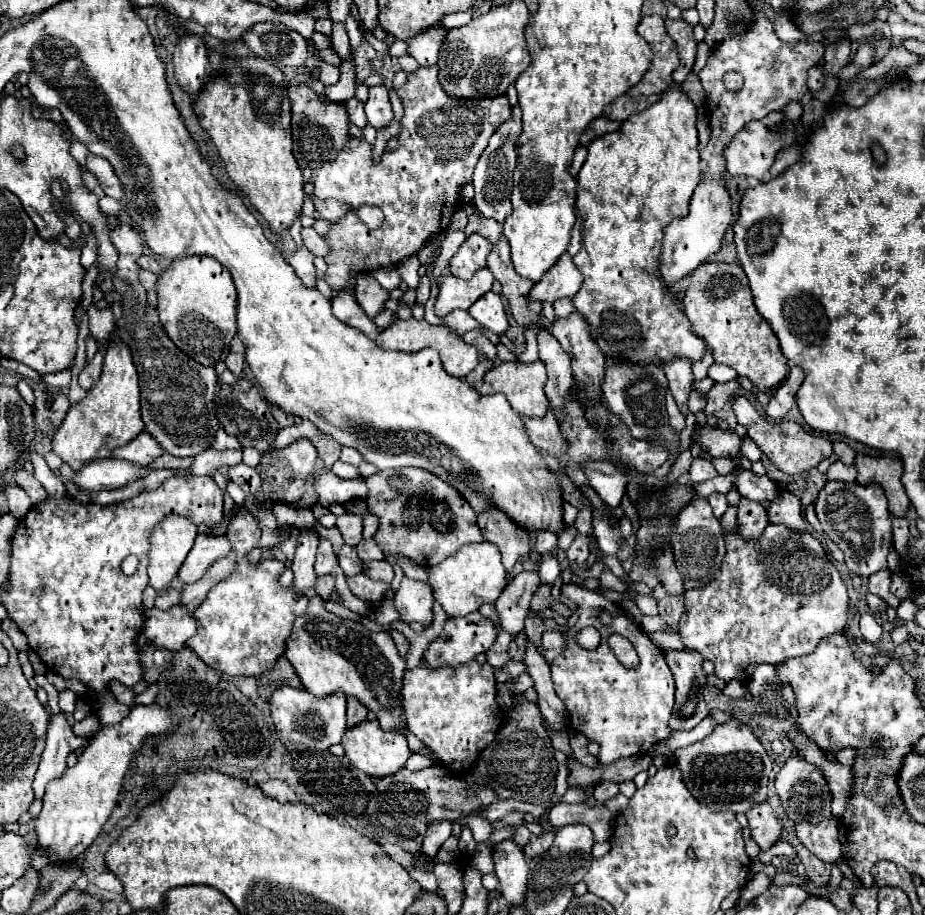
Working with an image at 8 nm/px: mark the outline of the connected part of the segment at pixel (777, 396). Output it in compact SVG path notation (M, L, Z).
M793 366L789 370L789 376L775 388L775 392L773 392L773 396L765 408L769 418L781 420L791 410L791 406L795 404L795 394L797 394L799 386L803 384L803 380L805 380L803 370L799 366Z

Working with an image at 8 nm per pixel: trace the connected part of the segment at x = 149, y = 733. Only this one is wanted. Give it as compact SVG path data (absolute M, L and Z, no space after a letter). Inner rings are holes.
M137 704L135 708L131 708L131 714L123 722L119 722L117 726L101 728L95 738L89 740L77 764L73 768L67 768L61 778L49 782L43 798L43 810L39 812L35 822L35 830L37 844L49 850L51 862L67 862L85 854L85 850L99 836L103 824L111 816L123 788L125 772L139 754L141 746L149 738L165 734L171 726L173 718L163 706Z

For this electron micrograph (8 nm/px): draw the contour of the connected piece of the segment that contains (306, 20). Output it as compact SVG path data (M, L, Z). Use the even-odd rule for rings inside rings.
M301 12L301 14L287 14L287 22L291 22L293 30L299 32L305 40L309 40L315 32L315 18L309 16L307 12Z

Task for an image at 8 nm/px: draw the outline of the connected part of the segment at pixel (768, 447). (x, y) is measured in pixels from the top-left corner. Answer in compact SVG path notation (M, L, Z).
M737 396L733 400L733 412L737 416L737 422L747 426L747 436L761 448L761 452L785 474L799 474L813 466L817 466L821 460L829 458L833 454L831 442L819 436L813 436L805 432L799 424L787 420L787 422L769 422L767 418L761 418L761 414L753 408L753 404L745 396Z

